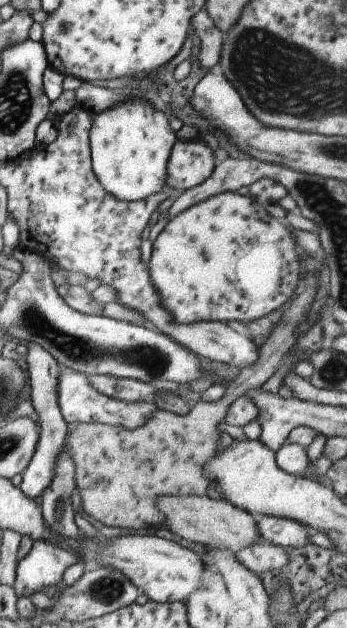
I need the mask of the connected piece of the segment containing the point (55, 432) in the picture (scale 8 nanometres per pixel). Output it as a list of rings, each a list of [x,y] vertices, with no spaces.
[[[29,343],[27,357],[26,357],[26,371],[28,372],[28,384],[30,387],[31,405],[33,409],[37,411],[38,417],[38,430],[39,441],[37,441],[37,447],[35,447],[35,453],[31,457],[31,461],[27,464],[25,471],[23,472],[23,479],[18,486],[23,492],[25,497],[29,499],[35,499],[39,497],[53,481],[55,477],[55,463],[57,463],[57,457],[63,449],[63,445],[66,445],[67,435],[67,422],[61,415],[61,410],[58,404],[57,397],[57,381],[59,381],[59,374],[61,365],[46,349],[43,349],[41,345],[37,343]]]

